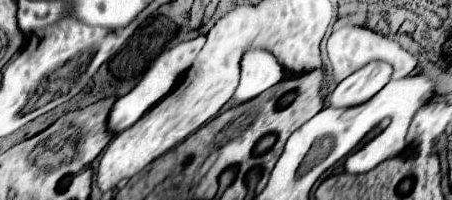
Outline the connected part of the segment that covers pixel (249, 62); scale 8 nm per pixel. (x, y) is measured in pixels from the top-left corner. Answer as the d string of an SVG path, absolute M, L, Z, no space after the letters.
M250 50L242 58L242 78L232 96L234 102L246 102L282 80L282 66L264 50Z

